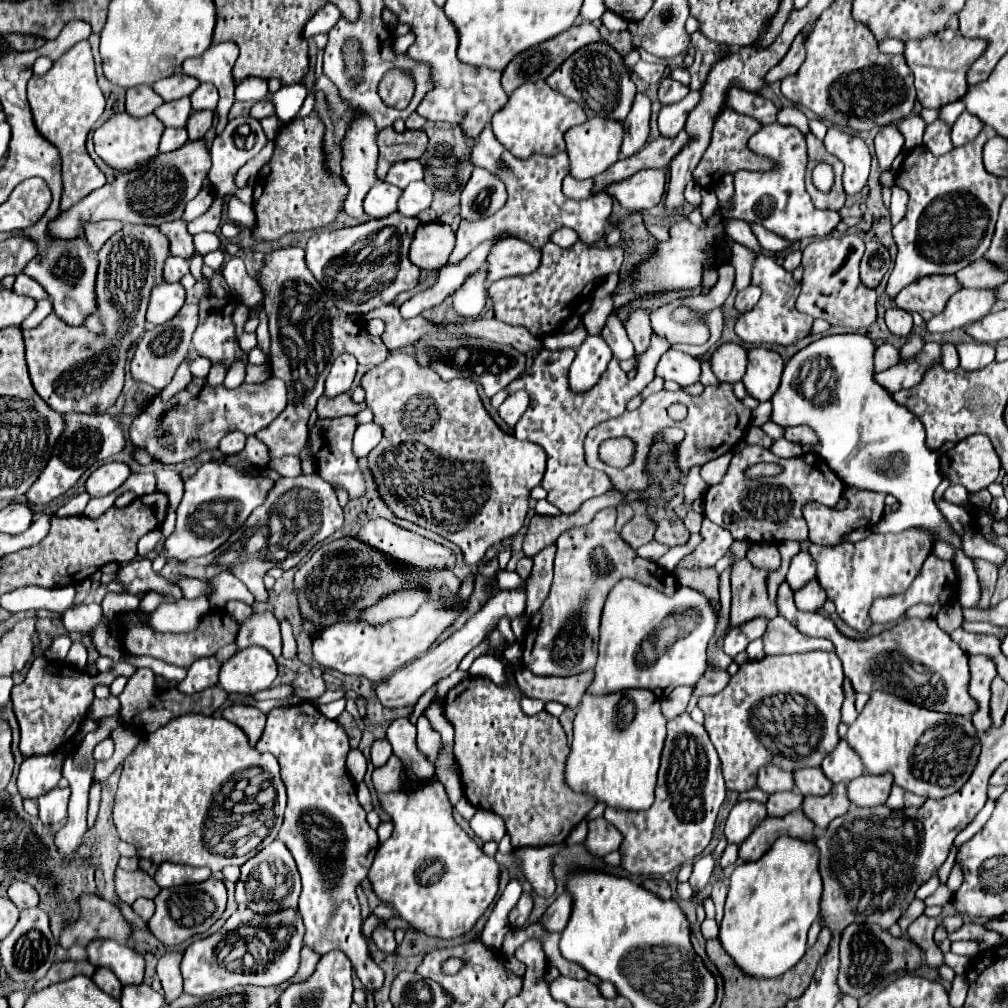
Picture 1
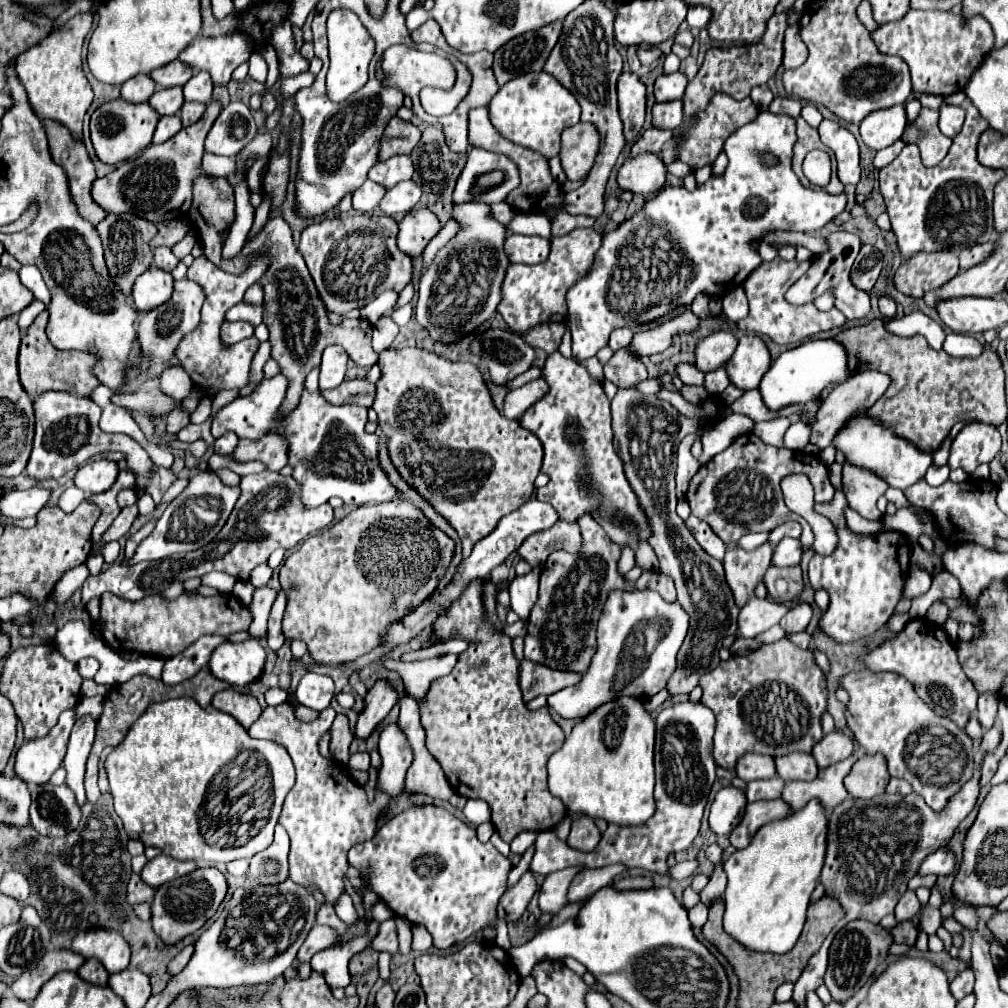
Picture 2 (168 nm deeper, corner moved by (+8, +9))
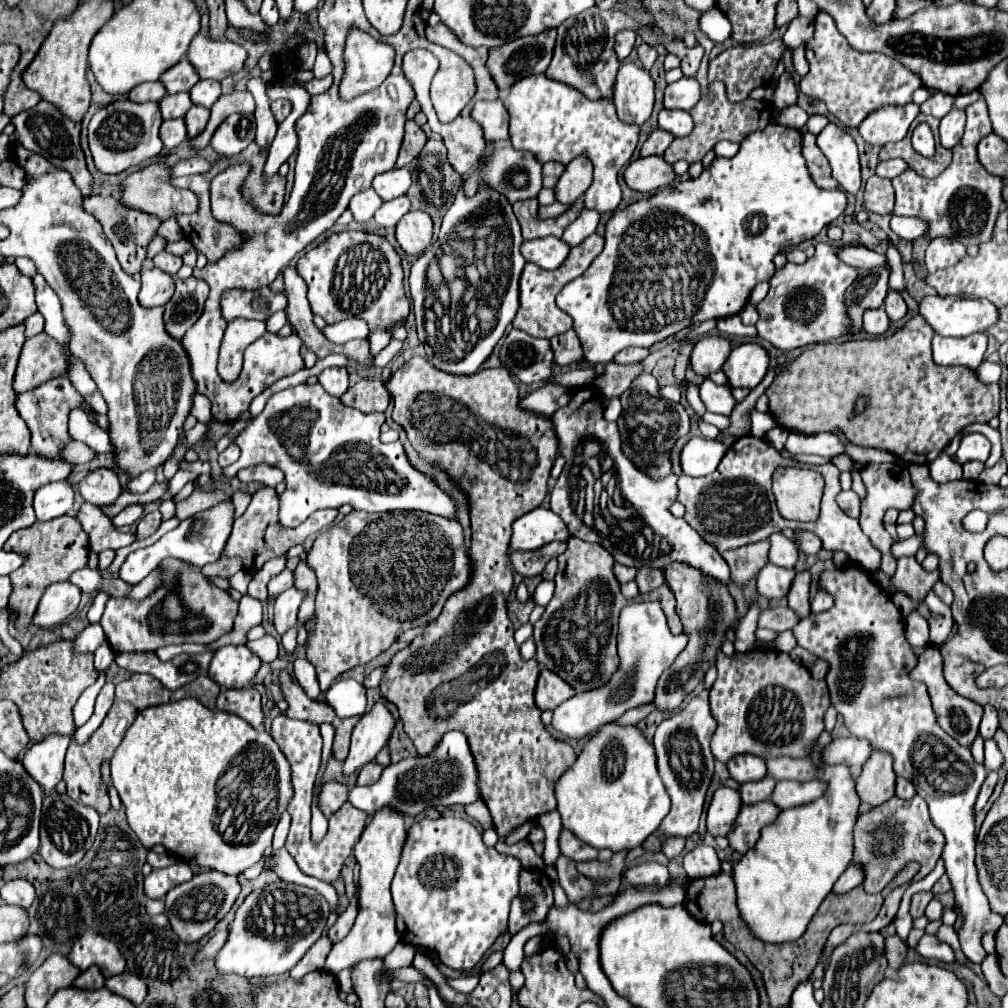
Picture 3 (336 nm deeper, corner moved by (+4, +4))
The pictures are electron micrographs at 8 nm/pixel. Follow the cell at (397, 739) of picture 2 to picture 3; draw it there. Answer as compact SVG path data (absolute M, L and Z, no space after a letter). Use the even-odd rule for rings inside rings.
M382 808L366 826L366 830L362 832L356 848L354 848L354 856L360 864L360 906L358 906L358 918L354 922L354 928L350 930L350 934L336 942L330 950L330 954L326 956L326 964L324 970L338 974L344 968L354 966L358 960L366 960L366 958L382 958L388 952L394 950L394 946L400 942L398 930L396 930L396 910L392 904L392 896L390 896L390 882L394 878L394 872L400 864L400 856L402 856L402 848L406 844L406 826L404 826L404 818L402 814L390 810L390 808Z

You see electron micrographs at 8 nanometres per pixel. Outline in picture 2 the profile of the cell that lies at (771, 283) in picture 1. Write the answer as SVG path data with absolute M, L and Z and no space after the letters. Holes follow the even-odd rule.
M776 257L774 261L762 261L760 267L756 271L752 271L752 275L748 275L748 279L742 283L748 303L750 303L750 313L748 313L748 317L736 321L736 327L744 333L768 335L778 345L796 345L796 343L804 341L806 337L812 337L820 331L842 327L846 323L846 317L838 309L822 313L812 303L802 305L802 307L786 303L784 293L808 267L810 267L808 261L798 265L796 261L784 261L780 257Z

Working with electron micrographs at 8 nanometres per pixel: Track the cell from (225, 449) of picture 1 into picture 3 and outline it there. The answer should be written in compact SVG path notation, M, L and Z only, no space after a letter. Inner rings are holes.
M232 444L232 446L228 446L228 448L220 454L218 462L220 462L220 466L222 466L222 468L226 468L226 466L234 464L238 458L240 458L240 448L238 448L236 444Z

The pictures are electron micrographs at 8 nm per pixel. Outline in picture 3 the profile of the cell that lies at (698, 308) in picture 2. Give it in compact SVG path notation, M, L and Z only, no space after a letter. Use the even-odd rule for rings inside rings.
M730 316L730 318L720 318L718 320L718 330L722 334L734 334L734 336L758 336L756 328L754 326L744 326L740 322L738 316Z

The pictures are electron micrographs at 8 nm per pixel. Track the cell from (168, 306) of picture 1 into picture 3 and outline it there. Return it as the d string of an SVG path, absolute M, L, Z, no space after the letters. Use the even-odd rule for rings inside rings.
M142 268L140 270L140 294L138 302L144 308L164 306L174 294L174 276L162 272L160 268Z

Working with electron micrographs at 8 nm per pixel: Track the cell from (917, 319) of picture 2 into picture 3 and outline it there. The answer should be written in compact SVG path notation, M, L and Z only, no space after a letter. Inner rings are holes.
M934 334L932 340L932 352L934 362L940 366L966 366L976 370L982 360L988 346L988 334L972 334L966 338L944 338Z

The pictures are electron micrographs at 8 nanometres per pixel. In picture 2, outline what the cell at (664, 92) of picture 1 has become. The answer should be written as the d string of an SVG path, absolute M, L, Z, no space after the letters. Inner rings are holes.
M680 71L670 73L670 75L666 75L666 73L660 75L656 79L656 83L654 83L654 97L656 97L656 101L682 99L686 83L688 83L688 79Z

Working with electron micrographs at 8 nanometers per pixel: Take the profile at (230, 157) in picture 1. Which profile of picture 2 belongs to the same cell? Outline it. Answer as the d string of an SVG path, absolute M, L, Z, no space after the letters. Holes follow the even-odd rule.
M230 103L220 111L216 117L208 137L206 137L206 151L212 155L228 155L234 157L246 143L250 143L256 137L256 123L252 119L252 111L244 103ZM240 115L246 121L246 135L242 139L236 139L232 135L232 117Z

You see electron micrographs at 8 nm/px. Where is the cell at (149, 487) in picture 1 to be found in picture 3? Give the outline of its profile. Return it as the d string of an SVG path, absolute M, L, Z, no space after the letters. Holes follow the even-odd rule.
M148 470L148 472L140 474L136 480L130 480L130 482L128 482L128 490L130 490L130 492L136 492L136 494L142 494L142 492L146 492L154 482L156 482L156 470Z

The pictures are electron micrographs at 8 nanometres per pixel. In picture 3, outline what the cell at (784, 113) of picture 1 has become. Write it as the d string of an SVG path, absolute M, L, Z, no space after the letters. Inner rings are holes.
M800 106L784 108L784 110L776 112L776 116L778 116L778 124L784 124L784 126L790 126L796 130L800 130L808 122L808 112L802 110Z

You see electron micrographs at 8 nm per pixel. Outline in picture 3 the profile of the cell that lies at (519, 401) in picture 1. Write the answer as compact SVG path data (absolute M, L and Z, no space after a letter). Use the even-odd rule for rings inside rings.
M544 384L530 396L522 398L520 404L526 410L538 412L542 416L552 416L552 412L556 412L558 408L568 404L568 396L570 396L570 388L564 388L560 384Z

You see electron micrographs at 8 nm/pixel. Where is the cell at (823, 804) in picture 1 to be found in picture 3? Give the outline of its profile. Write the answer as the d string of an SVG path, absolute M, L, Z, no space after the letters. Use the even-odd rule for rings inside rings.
M784 780L776 784L772 792L772 802L782 810L794 808L794 806L802 806L816 800L818 796L824 794L824 790L826 790L826 784L822 784L820 780L810 780L810 782Z

